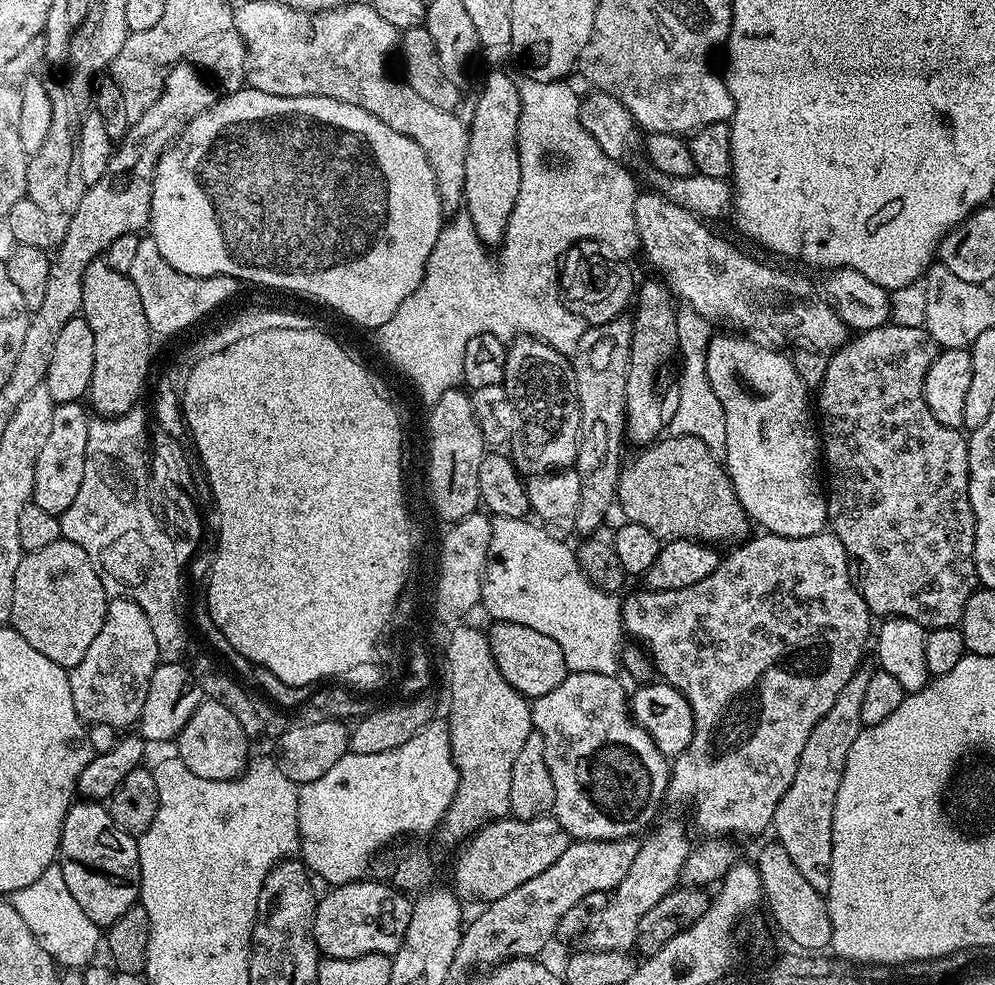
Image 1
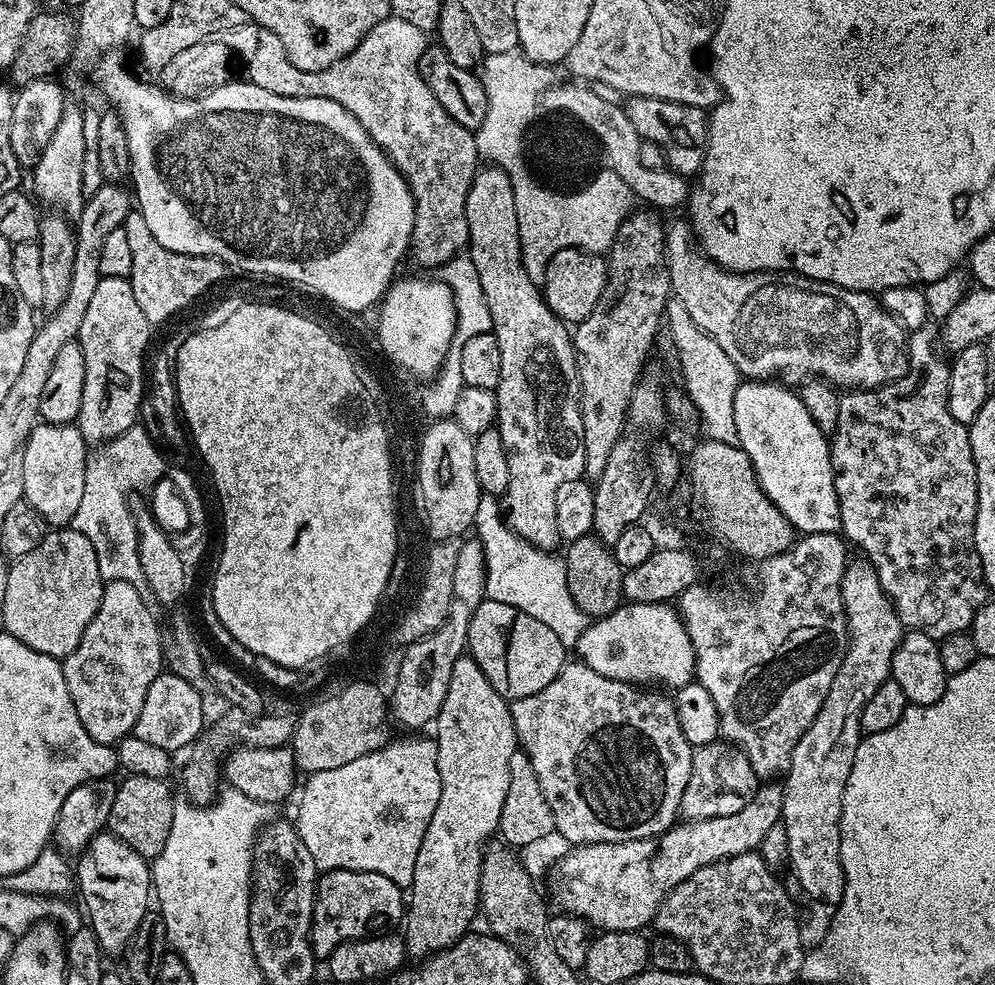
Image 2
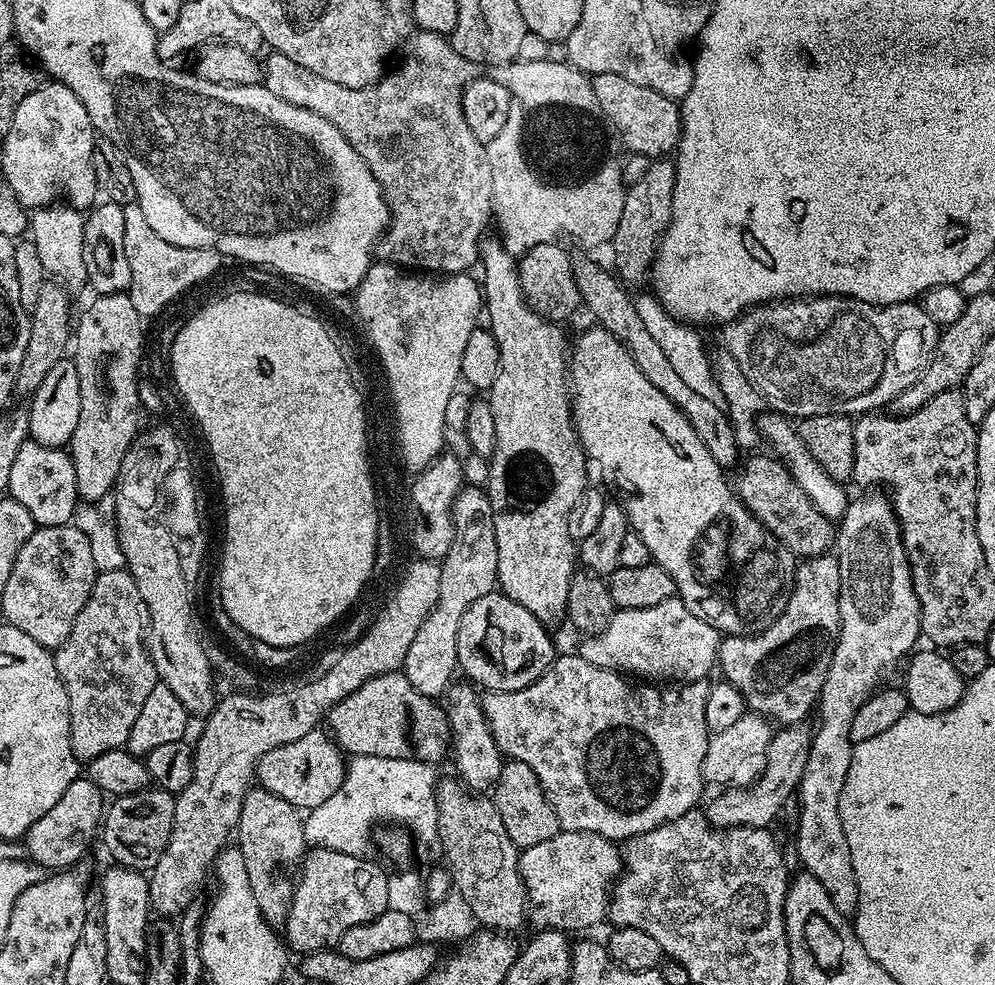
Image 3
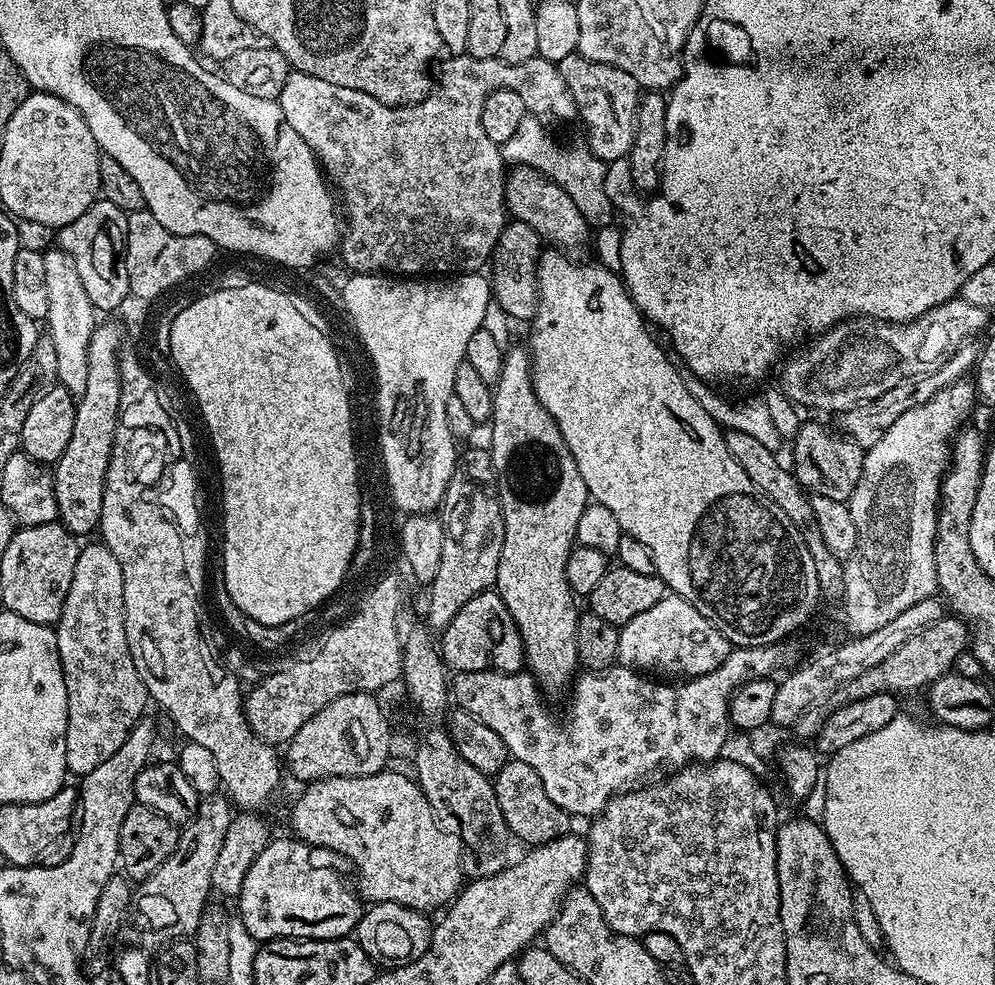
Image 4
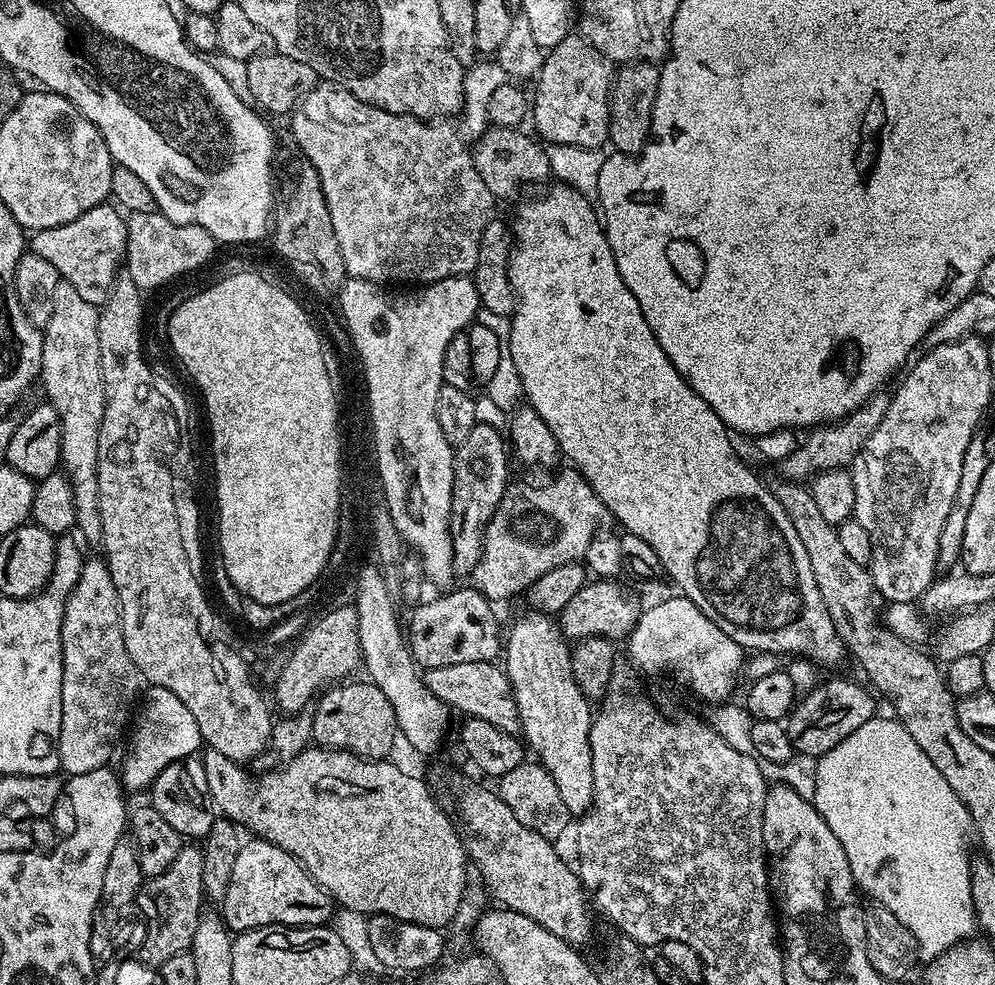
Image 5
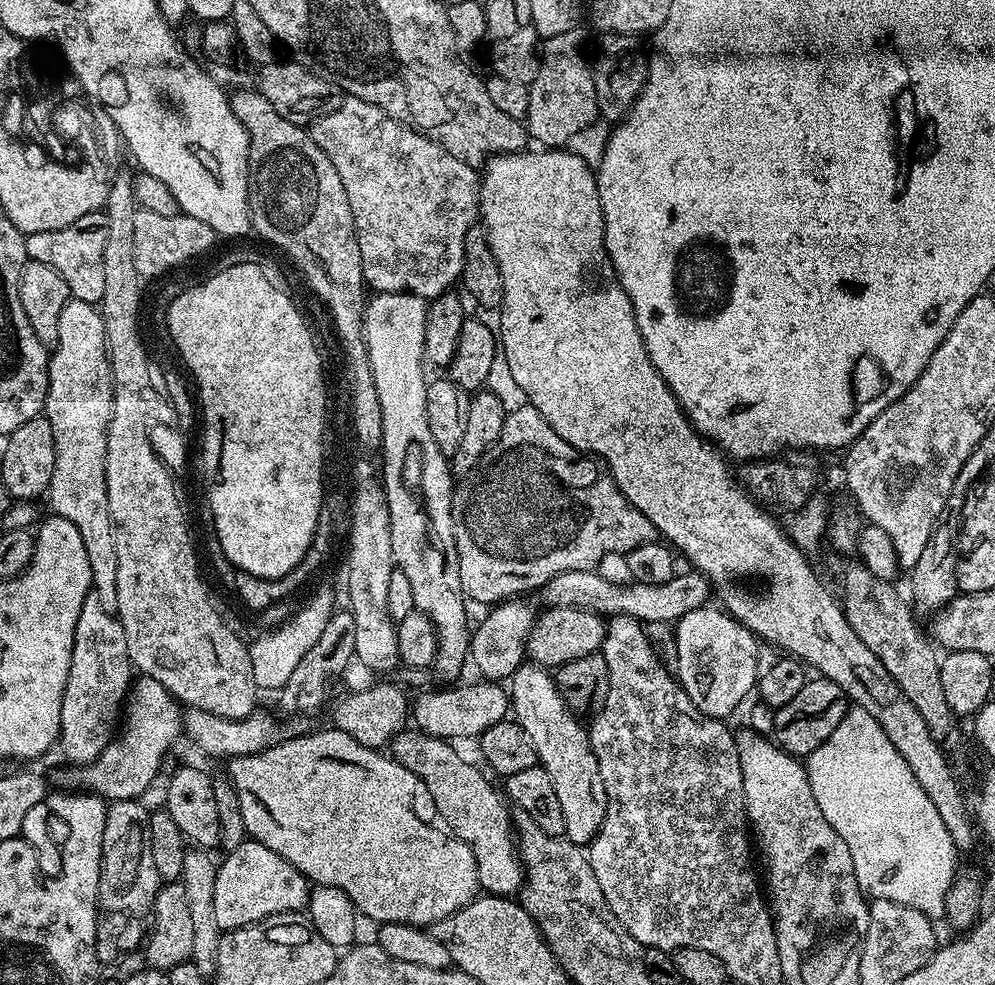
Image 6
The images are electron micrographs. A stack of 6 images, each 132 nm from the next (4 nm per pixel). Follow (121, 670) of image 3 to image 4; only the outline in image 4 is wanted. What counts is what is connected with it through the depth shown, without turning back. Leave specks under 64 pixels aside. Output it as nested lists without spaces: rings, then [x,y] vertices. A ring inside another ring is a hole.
[[[102,542],[96,544],[85,543],[78,554],[78,562],[74,565],[74,582],[70,586],[70,594],[66,594],[66,602],[62,606],[60,619],[56,621],[56,641],[58,642],[58,654],[62,662],[62,674],[66,682],[66,698],[68,699],[68,717],[66,718],[66,766],[73,777],[79,778],[90,774],[90,770],[102,766],[122,747],[122,742],[130,738],[130,730],[140,720],[145,719],[144,707],[150,704],[150,697],[142,678],[138,678],[138,670],[134,666],[134,658],[130,654],[130,646],[126,642],[126,626],[124,625],[124,598],[122,596],[122,566],[118,566],[118,558],[110,554],[110,550]]]

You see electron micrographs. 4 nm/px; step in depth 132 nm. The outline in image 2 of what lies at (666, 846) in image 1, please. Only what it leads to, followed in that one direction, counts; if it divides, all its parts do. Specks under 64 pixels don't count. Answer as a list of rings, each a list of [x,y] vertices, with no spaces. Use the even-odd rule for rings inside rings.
[[[727,742],[707,744],[693,751],[690,782],[686,782],[686,790],[682,792],[680,816],[689,821],[738,814],[756,795],[757,787],[757,774],[743,751]]]

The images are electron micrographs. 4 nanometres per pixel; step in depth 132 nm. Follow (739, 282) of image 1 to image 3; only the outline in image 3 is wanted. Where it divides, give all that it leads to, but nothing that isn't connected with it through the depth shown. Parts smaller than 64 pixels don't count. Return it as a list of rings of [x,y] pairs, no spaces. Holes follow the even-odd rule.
[[[814,296],[811,298],[788,298],[774,300],[766,304],[758,304],[755,308],[744,313],[743,316],[723,325],[724,332],[723,347],[732,355],[734,362],[746,374],[746,378],[754,386],[754,390],[760,392],[765,401],[768,400],[773,409],[780,415],[789,418],[803,418],[813,416],[814,414],[834,414],[837,412],[840,416],[855,417],[857,414],[872,414],[883,406],[891,405],[892,400],[906,386],[913,384],[920,373],[926,370],[926,366],[936,355],[936,347],[940,341],[942,328],[937,324],[930,314],[926,314],[923,306],[916,302],[905,302],[902,304],[868,304],[865,300],[854,300],[850,296]]]

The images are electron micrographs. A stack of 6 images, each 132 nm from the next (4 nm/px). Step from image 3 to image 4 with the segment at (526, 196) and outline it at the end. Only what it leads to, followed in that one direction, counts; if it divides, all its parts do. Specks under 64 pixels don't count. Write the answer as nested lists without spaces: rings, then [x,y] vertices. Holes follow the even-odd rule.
[[[522,118],[518,130],[514,130],[510,140],[503,144],[502,156],[505,161],[513,160],[513,165],[536,168],[564,187],[566,194],[570,194],[575,211],[581,212],[589,222],[599,221],[599,216],[611,217],[608,215],[614,212],[614,205],[604,189],[604,181],[608,179],[605,161],[596,156],[589,158],[580,156],[580,152],[564,152],[561,148],[556,148],[556,144],[552,144],[552,140],[548,140],[548,136],[540,132],[540,124],[536,124],[536,120]]]

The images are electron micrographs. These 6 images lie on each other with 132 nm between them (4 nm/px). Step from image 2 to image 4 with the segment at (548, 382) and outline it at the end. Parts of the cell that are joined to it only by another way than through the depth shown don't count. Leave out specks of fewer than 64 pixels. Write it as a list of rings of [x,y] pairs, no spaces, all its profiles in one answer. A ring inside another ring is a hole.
[[[512,346],[504,353],[502,374],[498,378],[496,385],[494,385],[492,393],[492,419],[490,423],[493,426],[493,446],[490,449],[492,465],[496,471],[496,489],[500,495],[500,509],[504,515],[502,558],[498,558],[498,574],[496,575],[494,588],[495,591],[499,592],[506,610],[510,610],[510,614],[520,631],[522,646],[524,647],[524,663],[527,671],[535,676],[536,683],[540,685],[545,693],[560,692],[564,687],[565,691],[573,683],[574,677],[578,672],[576,627],[581,617],[581,613],[579,611],[576,612],[577,597],[574,595],[572,587],[568,585],[568,579],[566,578],[566,562],[570,558],[574,547],[576,531],[578,530],[578,518],[582,518],[582,510],[589,504],[590,497],[586,490],[586,482],[582,482],[582,473],[578,470],[578,462],[574,462],[574,454],[570,454],[570,446],[566,446],[566,438],[562,438],[562,430],[558,430],[554,418],[550,418],[546,406],[542,406],[542,402],[538,400],[538,394],[532,385],[532,361],[528,355],[527,347],[520,346],[520,348],[517,348],[517,346]]]

